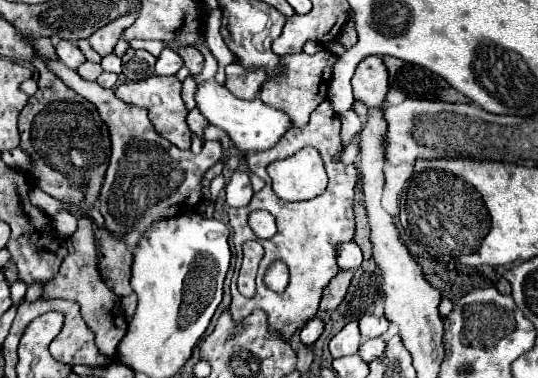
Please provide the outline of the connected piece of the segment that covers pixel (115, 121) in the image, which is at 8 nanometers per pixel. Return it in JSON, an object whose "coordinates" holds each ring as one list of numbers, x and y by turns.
{"coordinates":[[51,61,49,67,57,77,63,79,67,87,93,103,103,123,107,123,111,139,111,159,99,195,99,211,105,219,113,219,113,235,117,239,123,239,129,231,135,229,135,221,137,231,147,231,155,221,183,213,183,207,185,213,189,213,199,201,199,181,203,173,223,155,221,141,205,141,199,155,195,155,193,151,181,151,155,133,145,109,123,103,121,99,117,99,113,89,103,89,93,81,81,79,61,61]]}

